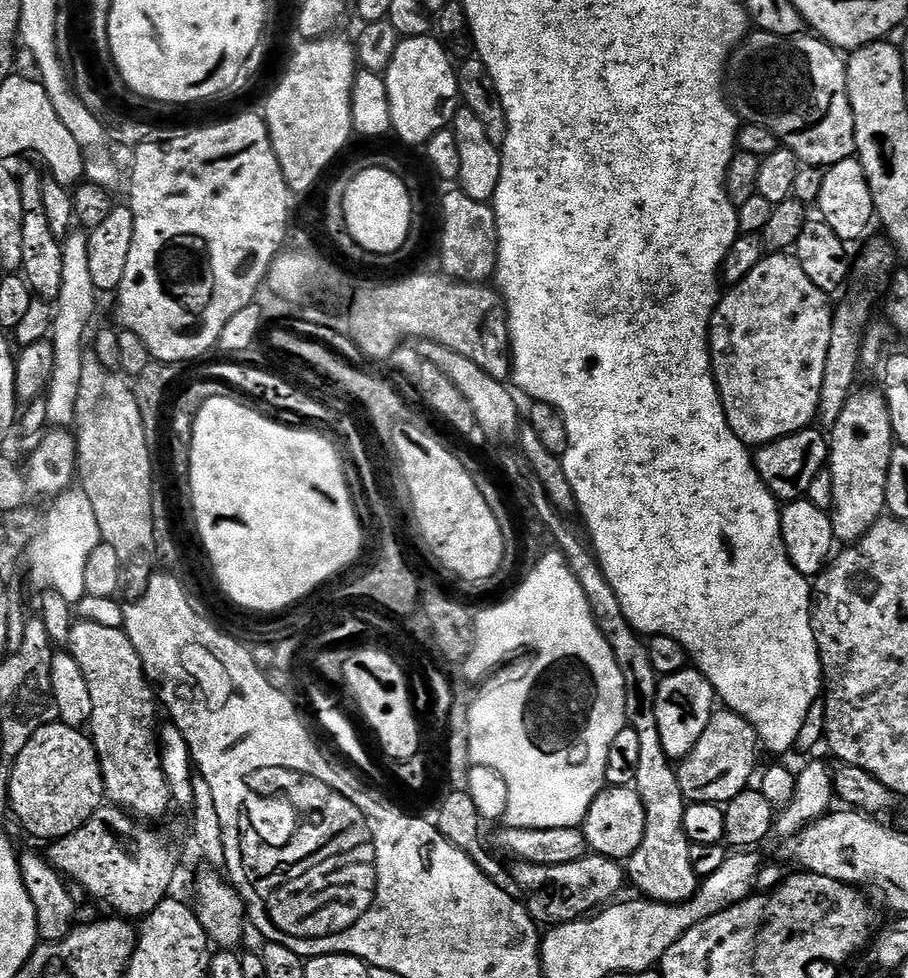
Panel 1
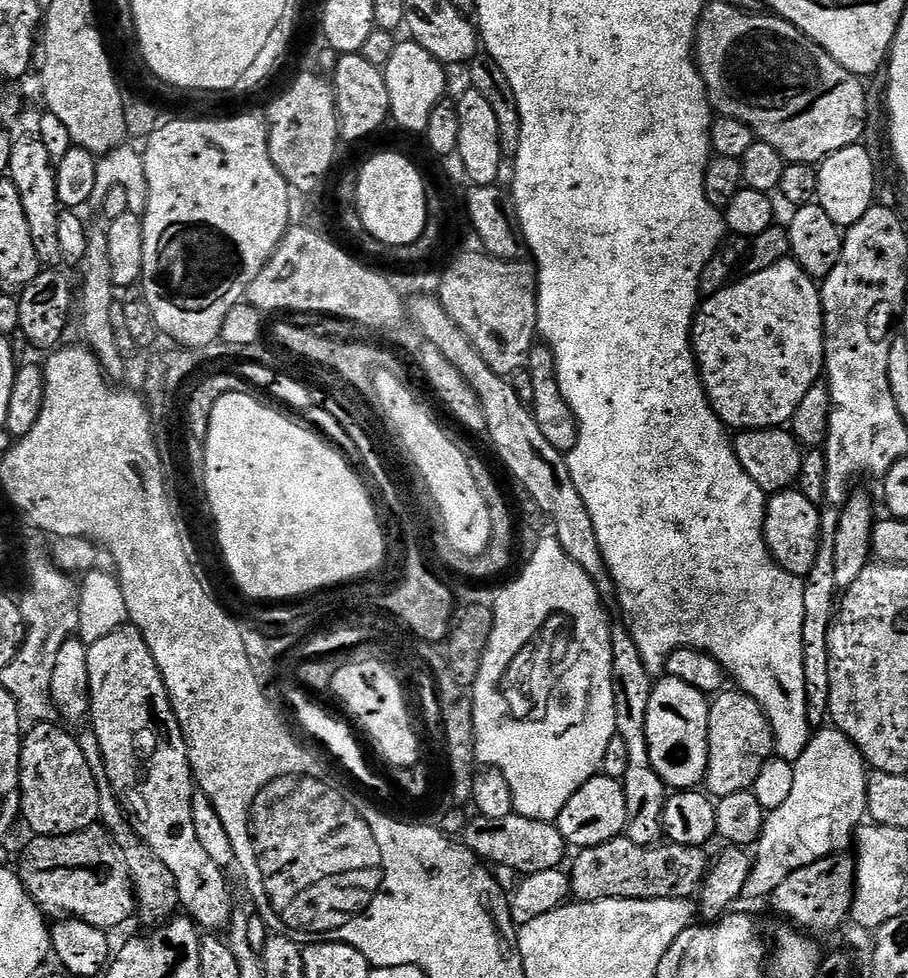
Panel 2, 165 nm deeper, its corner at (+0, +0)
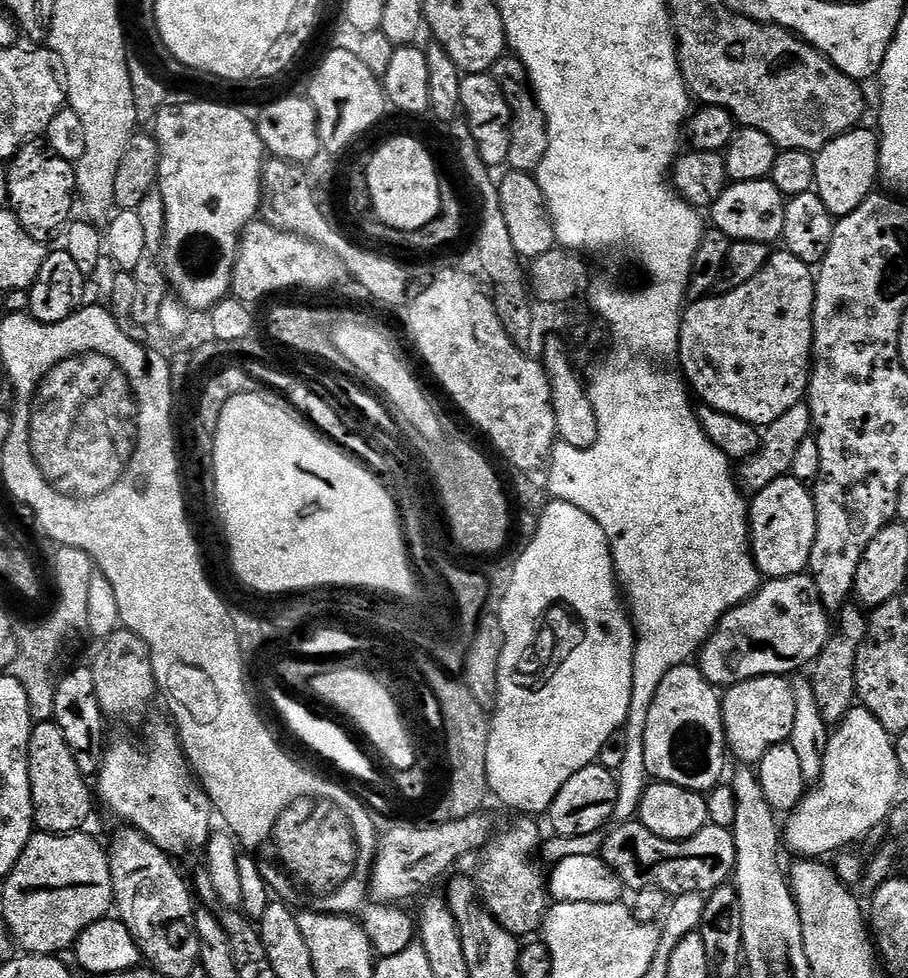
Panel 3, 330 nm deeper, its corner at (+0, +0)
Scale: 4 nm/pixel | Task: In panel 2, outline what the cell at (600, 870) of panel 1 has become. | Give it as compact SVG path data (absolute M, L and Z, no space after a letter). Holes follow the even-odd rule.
M627 835L615 836L610 842L593 848L581 848L575 853L576 861L570 867L571 891L577 901L605 900L686 900L701 891L704 877L710 865L710 856L704 848L682 846L671 842L661 842L655 846L645 846L628 840Z

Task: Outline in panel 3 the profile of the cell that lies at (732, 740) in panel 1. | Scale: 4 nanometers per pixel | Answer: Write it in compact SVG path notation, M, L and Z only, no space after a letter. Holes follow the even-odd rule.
M759 676L750 678L741 684L735 684L723 693L720 709L724 719L724 739L729 753L732 752L744 766L759 765L760 759L774 746L791 741L794 730L794 714L796 713L796 693L793 685L782 676Z

